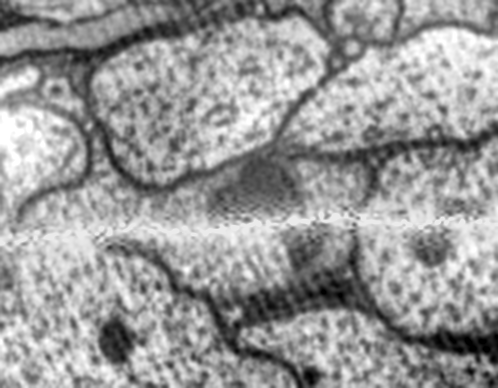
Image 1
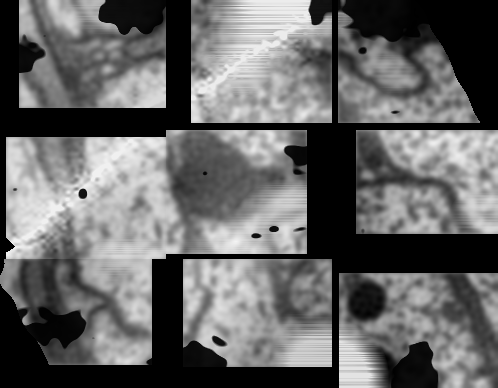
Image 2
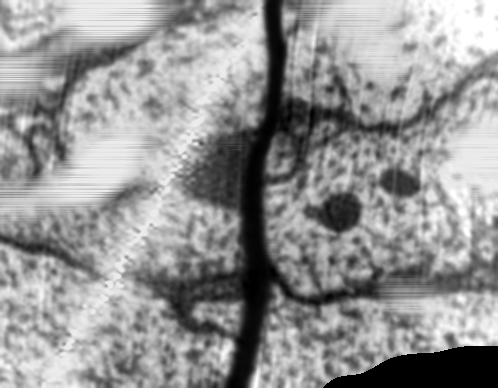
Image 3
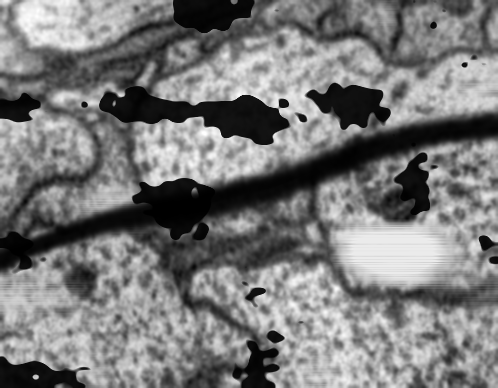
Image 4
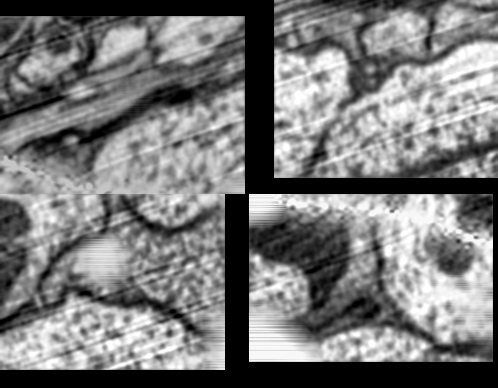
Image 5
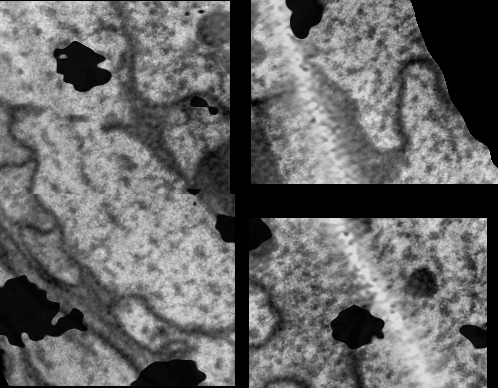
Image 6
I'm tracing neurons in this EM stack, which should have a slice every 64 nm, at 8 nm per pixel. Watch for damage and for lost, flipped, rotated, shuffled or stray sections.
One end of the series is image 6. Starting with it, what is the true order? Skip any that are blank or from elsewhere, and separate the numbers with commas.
6, 4, 3, 2, 1, 5

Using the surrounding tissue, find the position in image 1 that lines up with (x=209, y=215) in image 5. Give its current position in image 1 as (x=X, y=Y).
(x=191, y=181)

